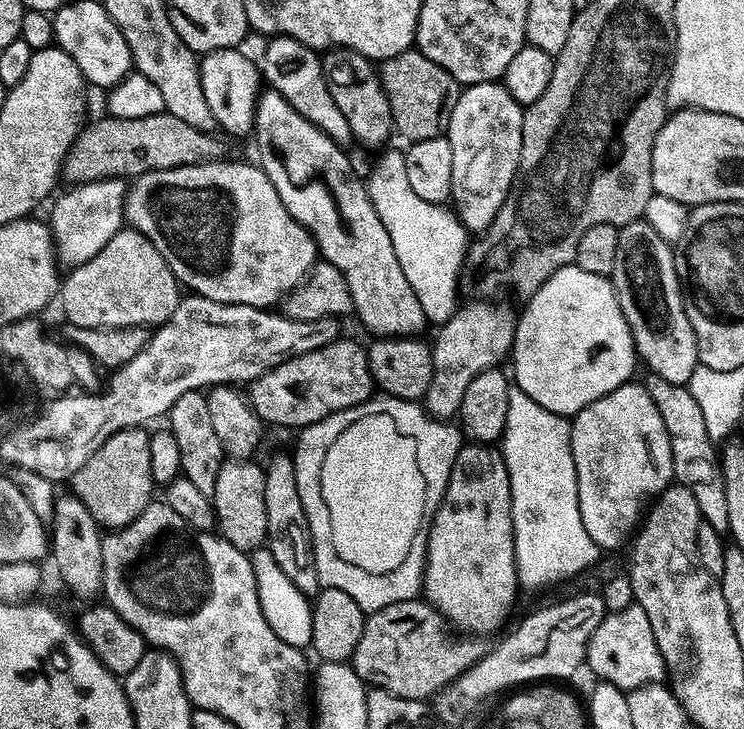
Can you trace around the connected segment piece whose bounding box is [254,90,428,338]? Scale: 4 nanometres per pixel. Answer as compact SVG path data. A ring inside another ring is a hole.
M271 90L265 91L263 93L263 95L261 95L260 99L257 101L256 122L254 125L254 137L255 136L256 136L256 152L258 155L260 155L260 160L258 159L258 167L260 167L261 170L263 170L263 172L266 174L266 178L270 178L270 182L274 186L274 190L278 194L278 198L282 198L282 206L286 206L286 210L288 211L288 213L291 214L291 216L294 217L294 219L296 219L296 221L298 223L303 222L303 220L306 220L306 222L314 222L314 220L316 220L316 216L306 216L306 214L310 214L310 212L312 212L312 210L314 210L314 208L316 208L316 206L318 206L318 204L320 204L320 202L322 202L322 200L324 200L324 196L320 196L320 194L316 194L316 192L312 192L312 190L310 190L310 176L330 176L330 172L332 172L332 188L336 188L336 204L338 204L338 202L340 202L340 200L342 200L342 204L344 204L344 212L354 212L354 268L347 268L347 270L344 271L344 277L346 278L346 286L348 287L348 289L350 290L350 294L352 295L352 306L353 306L355 315L357 315L357 314L360 315L361 322L364 323L365 326L368 327L370 331L376 332L376 333L372 333L372 334L375 334L377 337L380 337L380 338L416 338L416 337L419 337L421 335L420 331L422 331L423 328L426 328L426 325L428 324L428 318L422 308L422 302L420 302L418 300L418 294L414 294L414 290L410 286L410 282L406 278L406 274L402 274L402 266L398 262L398 254L394 254L394 242L390 242L390 234L386 234L386 226L382 226L382 218L378 218L378 210L374 210L374 202L372 201L372 199L370 198L370 194L368 193L367 183L365 183L365 181L363 179L361 179L361 177L359 175L357 175L357 173L354 171L354 164L352 163L351 158L348 157L346 153L344 153L345 149L343 147L341 147L341 145L336 144L322 130L318 130L318 126L314 126L306 118L302 118L302 114L298 114L294 110L294 106L290 106L290 102L286 102L286 98L282 98L282 94L278 94L277 92L273 92ZM340 172L346 172L346 174L350 174L350 182L352 182L352 190L350 190L350 188L346 188L346 196L340 196L340 192L338 192L338 190L340 190L340 186L342 186L342 184L338 184L338 174L340 174Z

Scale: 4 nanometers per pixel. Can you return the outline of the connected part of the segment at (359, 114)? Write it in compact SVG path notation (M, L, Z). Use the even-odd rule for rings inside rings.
M334 48L325 51L322 63L330 94L334 98L334 102L338 102L338 110L342 110L346 122L350 122L350 130L354 140L365 144L368 148L377 147L376 149L379 149L384 146L379 146L379 144L387 142L388 135L391 134L392 128L394 129L394 121L388 96L380 84L377 65L368 57L349 48Z

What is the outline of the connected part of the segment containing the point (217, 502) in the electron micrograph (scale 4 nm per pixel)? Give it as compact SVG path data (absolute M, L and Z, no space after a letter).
M225 459L224 465L218 470L218 482L214 482L214 494L212 504L216 507L216 528L219 535L224 537L230 546L251 554L256 548L265 547L268 538L268 527L266 526L266 494L264 493L265 469L252 464L251 459L233 460Z

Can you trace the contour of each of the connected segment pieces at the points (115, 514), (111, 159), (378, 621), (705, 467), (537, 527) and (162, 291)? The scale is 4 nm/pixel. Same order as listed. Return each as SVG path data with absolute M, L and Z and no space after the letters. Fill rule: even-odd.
M147 427L127 428L118 430L83 464L82 470L72 475L70 481L71 495L78 497L90 510L96 523L104 530L119 530L134 522L148 504L153 503L151 464L151 435Z
M169 112L150 114L150 118L103 118L85 127L72 143L64 159L63 179L69 185L89 184L95 180L135 178L145 172L161 172L167 168L181 168L187 164L203 164L221 155L220 144L204 133L203 127L195 128L174 118Z
M423 598L382 606L382 610L371 613L364 621L362 638L358 638L358 646L350 661L352 668L365 685L381 688L398 698L427 701L428 696L435 697L466 670L473 668L482 655L482 648L472 641L475 639L459 640L455 631L444 632L444 628L446 629L444 617Z
M649 375L647 379L648 393L650 398L654 398L654 406L658 406L658 414L662 414L662 422L670 438L672 475L675 483L686 486L686 490L694 494L703 523L714 526L714 530L723 533L728 526L724 469L717 445L708 437L702 409L687 386L666 382L666 378L658 378L654 375Z
M515 382L510 383L510 406L506 406L506 426L502 437L502 451L506 470L510 478L510 494L512 495L512 521L514 522L514 546L516 547L516 569L520 579L521 589L536 592L539 588L548 588L551 584L560 584L563 580L572 580L579 572L584 572L599 556L602 556L601 549L596 547L594 538L586 534L586 526L582 526L582 514L578 510L578 482L576 481L576 471L574 470L574 454L572 453L572 425L569 417L559 416L546 406L538 406L530 394L526 394Z
M131 226L121 227L90 262L67 274L58 289L58 305L73 328L159 326L174 314L182 299L181 285L162 254Z

